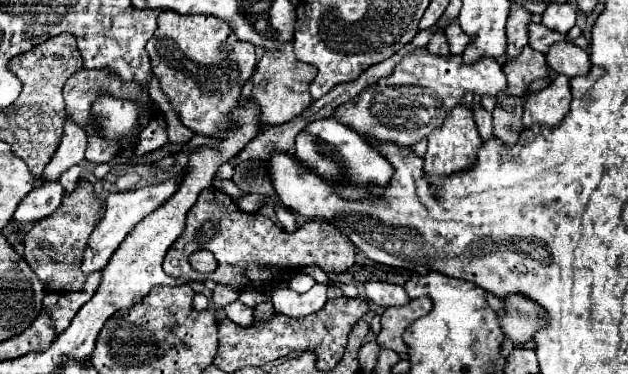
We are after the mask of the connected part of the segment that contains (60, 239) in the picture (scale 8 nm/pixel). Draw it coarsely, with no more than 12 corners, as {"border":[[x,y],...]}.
{"border":[[87,179],[25,235],[49,293],[83,291],[103,203]]}

